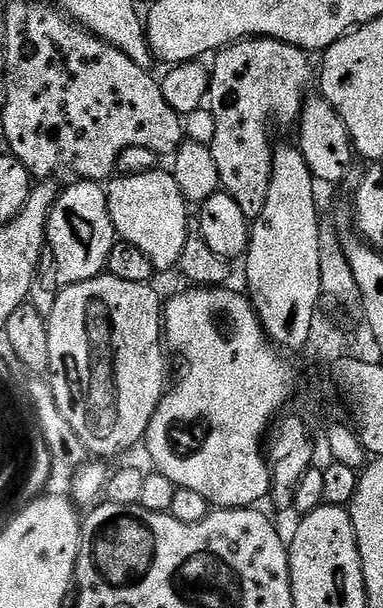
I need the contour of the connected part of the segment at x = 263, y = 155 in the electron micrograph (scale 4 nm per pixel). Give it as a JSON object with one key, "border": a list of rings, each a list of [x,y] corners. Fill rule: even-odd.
{"border":[[[250,38],[239,40],[222,48],[212,57],[207,107],[215,118],[215,138],[212,142],[215,167],[219,170],[221,188],[243,209],[250,222],[263,214],[263,202],[267,202],[267,186],[271,186],[274,145],[269,144],[269,119],[296,121],[306,102],[309,83],[314,83],[315,68],[309,65],[310,53],[278,40]]]}

